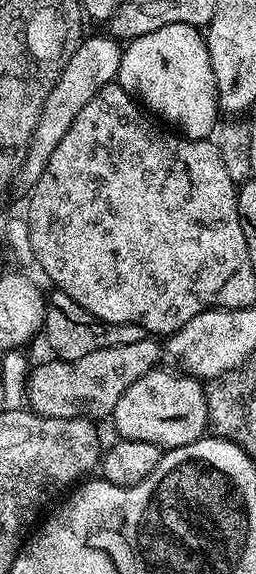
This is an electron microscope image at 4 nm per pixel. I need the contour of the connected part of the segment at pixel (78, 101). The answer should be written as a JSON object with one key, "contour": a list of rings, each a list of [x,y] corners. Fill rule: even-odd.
{"contour":[[[86,35],[76,50],[69,53],[65,69],[59,74],[51,94],[47,94],[47,102],[43,106],[41,117],[33,131],[33,137],[25,155],[25,163],[21,165],[20,183],[23,182],[26,186],[37,183],[51,154],[55,154],[55,146],[59,146],[59,142],[63,142],[63,134],[71,130],[71,122],[75,122],[79,110],[83,110],[83,106],[87,106],[87,102],[91,102],[91,98],[99,94],[99,90],[103,90],[107,85],[116,81],[123,48],[112,35],[104,35]]]}

